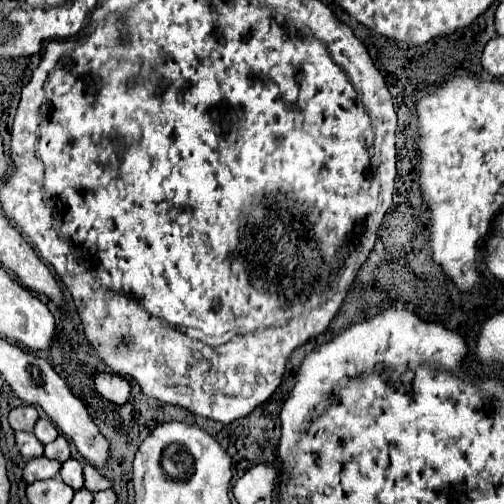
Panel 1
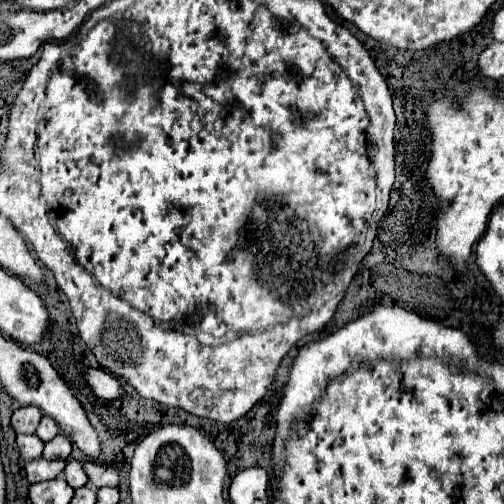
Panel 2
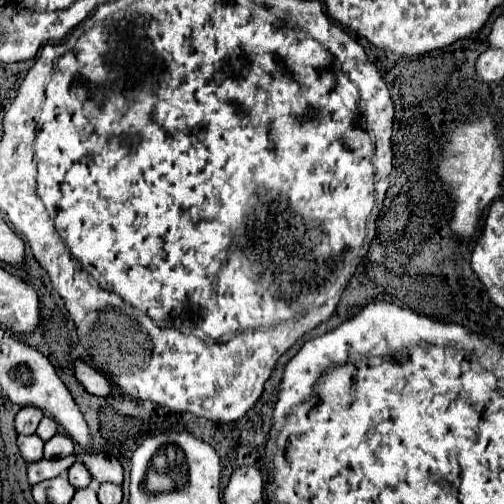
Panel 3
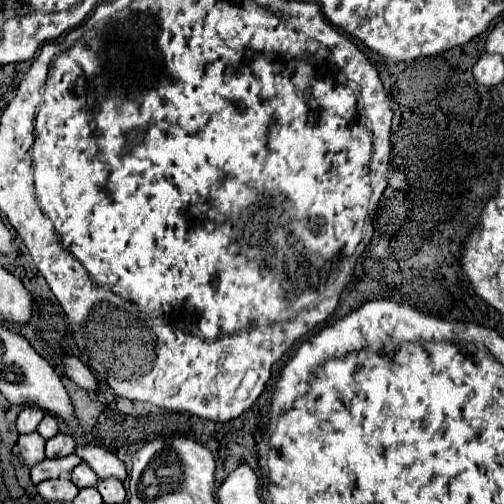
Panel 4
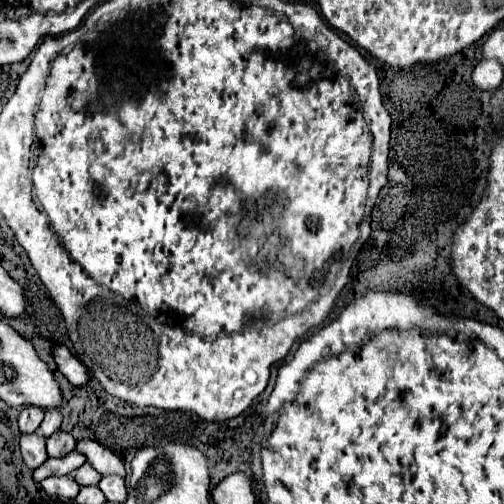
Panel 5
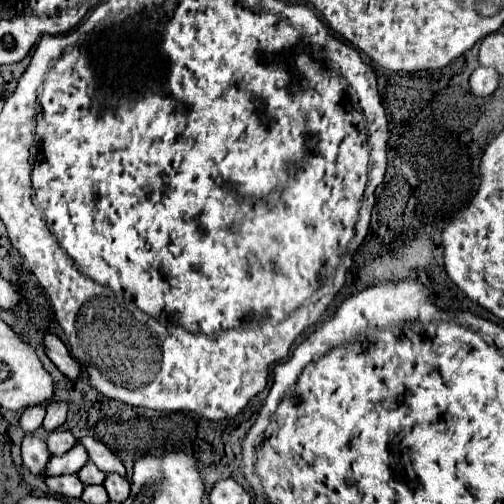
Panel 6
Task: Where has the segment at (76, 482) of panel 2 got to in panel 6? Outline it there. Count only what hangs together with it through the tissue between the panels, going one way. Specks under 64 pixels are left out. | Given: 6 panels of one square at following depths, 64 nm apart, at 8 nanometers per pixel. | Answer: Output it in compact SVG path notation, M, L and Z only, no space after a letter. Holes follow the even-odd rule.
M86 462L86 464L80 468L78 478L80 478L82 484L102 484L104 478L106 478L106 474L100 472L92 462Z

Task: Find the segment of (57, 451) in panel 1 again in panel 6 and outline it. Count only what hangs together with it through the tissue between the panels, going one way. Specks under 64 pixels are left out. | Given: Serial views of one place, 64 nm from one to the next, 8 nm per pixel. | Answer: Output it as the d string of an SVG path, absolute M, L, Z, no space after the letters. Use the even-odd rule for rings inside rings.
M56 430L56 432L48 434L46 444L48 444L48 450L52 456L62 456L74 448L76 438L68 430Z

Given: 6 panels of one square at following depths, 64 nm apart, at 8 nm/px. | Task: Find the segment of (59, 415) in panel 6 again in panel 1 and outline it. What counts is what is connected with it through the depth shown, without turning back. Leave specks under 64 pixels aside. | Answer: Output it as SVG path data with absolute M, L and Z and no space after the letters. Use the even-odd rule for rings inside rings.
M42 414L40 416L40 420L36 422L36 426L34 426L34 436L42 442L42 444L48 444L48 442L52 442L52 440L56 440L56 436L58 436L58 430L54 428L54 424Z

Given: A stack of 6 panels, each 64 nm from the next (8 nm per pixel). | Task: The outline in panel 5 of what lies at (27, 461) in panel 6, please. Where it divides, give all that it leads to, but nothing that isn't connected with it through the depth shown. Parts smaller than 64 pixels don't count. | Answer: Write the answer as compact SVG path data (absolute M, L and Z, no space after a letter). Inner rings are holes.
M32 432L32 434L22 434L20 436L20 450L22 450L22 458L26 462L28 468L38 468L40 464L44 464L44 460L48 458L46 454L46 438Z

